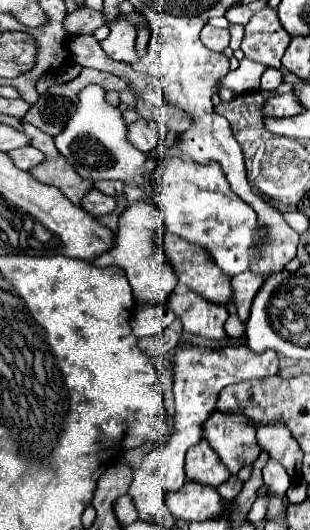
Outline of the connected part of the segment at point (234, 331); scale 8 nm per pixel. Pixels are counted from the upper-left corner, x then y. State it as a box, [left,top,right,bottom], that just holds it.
[226,315,246,337]

